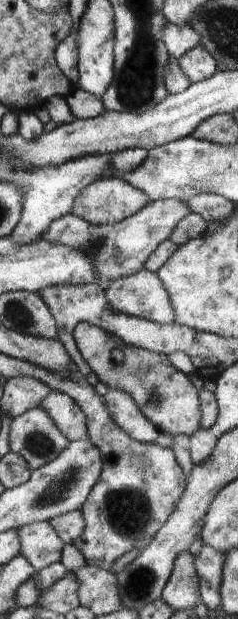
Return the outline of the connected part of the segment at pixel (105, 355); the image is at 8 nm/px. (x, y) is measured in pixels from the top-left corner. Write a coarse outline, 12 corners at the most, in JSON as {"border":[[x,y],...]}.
{"border":[[91,323],[79,351],[160,433],[202,429],[199,391],[168,357]]}

